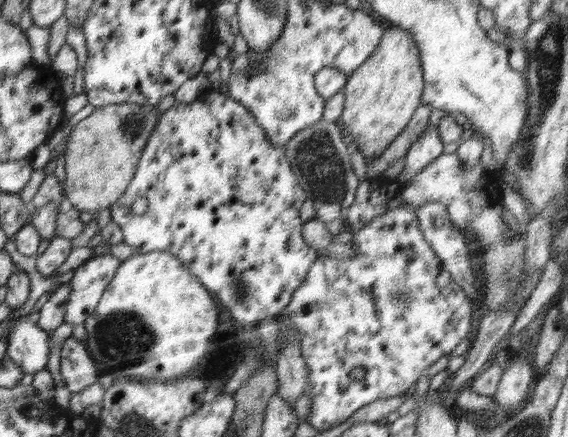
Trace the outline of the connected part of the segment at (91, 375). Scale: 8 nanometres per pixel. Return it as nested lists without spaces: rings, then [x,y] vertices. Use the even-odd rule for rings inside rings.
[[[73,337],[66,340],[61,350],[60,374],[71,394],[76,394],[97,382],[99,378],[97,368],[90,353],[87,351],[84,341],[76,341]]]

